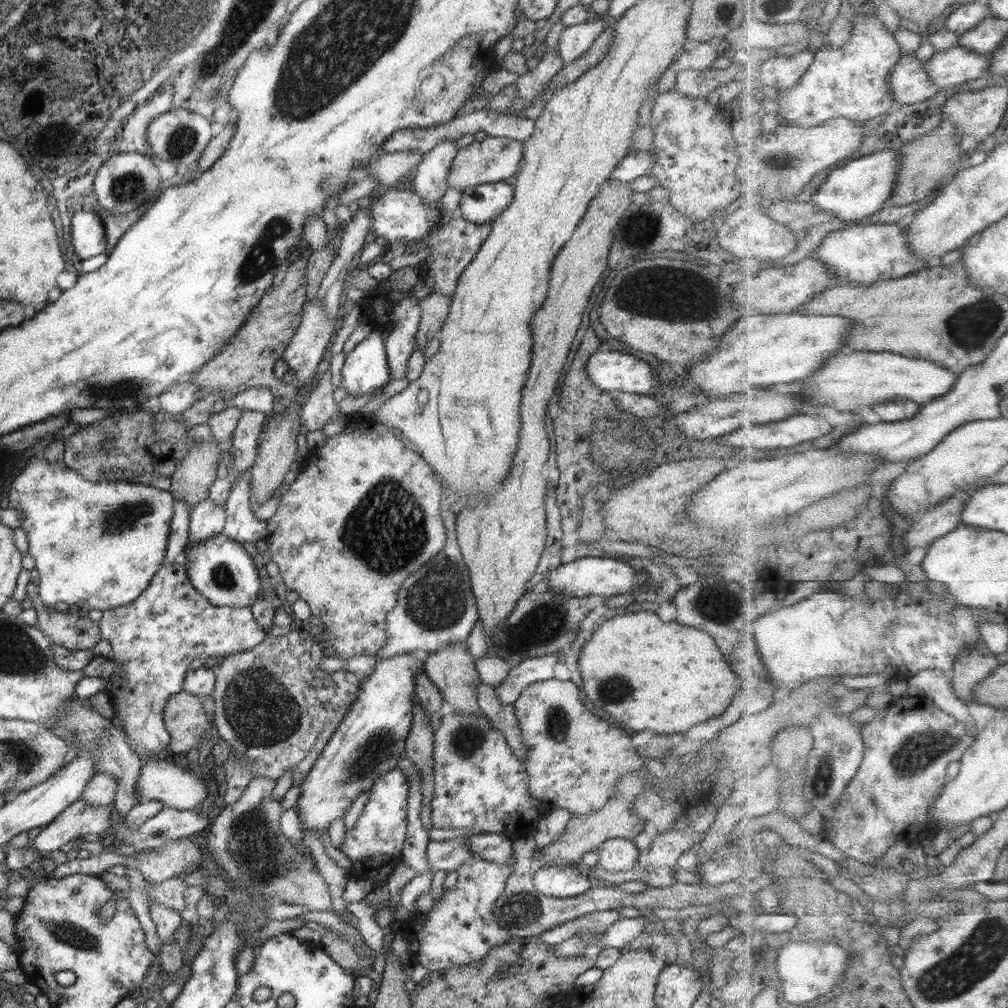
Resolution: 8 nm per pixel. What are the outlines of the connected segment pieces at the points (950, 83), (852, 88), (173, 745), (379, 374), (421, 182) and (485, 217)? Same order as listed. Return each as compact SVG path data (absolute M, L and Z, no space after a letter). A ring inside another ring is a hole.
M962 45L936 52L928 62L928 73L943 91L954 91L959 84L989 77L991 55L983 55Z
M877 14L854 15L854 36L846 46L824 48L816 53L815 63L798 86L780 90L780 117L803 128L821 126L827 121L848 118L860 123L875 125L890 116L897 99L892 93L890 76L905 52L896 33L884 26Z
M184 690L170 696L163 720L170 735L167 748L174 753L188 752L198 747L202 736L211 729L202 699Z
M380 330L370 332L368 338L361 340L345 356L341 374L340 387L348 395L374 394L389 384L390 367L384 346L384 334Z
M445 141L423 153L409 189L428 202L438 202L448 190L448 174L458 150L455 141Z
M498 181L466 187L462 193L458 215L474 224L488 224L508 207L515 188L506 181Z

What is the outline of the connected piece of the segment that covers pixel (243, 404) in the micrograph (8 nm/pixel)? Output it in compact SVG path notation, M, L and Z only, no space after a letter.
M251 388L237 393L232 401L214 402L213 409L215 413L218 413L228 407L236 407L241 410L261 411L270 415L275 401L276 396L267 388Z

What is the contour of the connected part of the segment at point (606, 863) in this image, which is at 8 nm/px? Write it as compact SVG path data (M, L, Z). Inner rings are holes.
M612 838L612 840L605 840L598 853L598 867L611 874L618 872L626 872L633 869L638 862L640 850L633 843L631 839Z

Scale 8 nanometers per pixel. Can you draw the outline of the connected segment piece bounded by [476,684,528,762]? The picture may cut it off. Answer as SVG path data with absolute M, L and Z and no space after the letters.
M480 684L478 686L478 705L493 726L508 740L508 746L514 750L518 760L524 762L528 747L524 747L524 738L521 737L521 729L515 714L514 705L502 704L496 696L494 686Z

